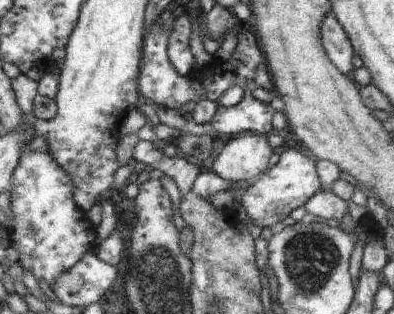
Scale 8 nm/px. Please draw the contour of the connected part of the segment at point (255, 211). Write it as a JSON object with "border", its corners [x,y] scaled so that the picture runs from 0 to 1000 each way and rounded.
{"border":[[[741,471],[716,484],[708,516],[683,532],[645,586],[619,605],[612,650],[635,707],[668,729],[695,720],[736,688],[744,669],[751,669],[756,656],[772,656],[802,611],[817,602],[802,551],[802,519],[789,510],[789,497],[772,497]]]}

